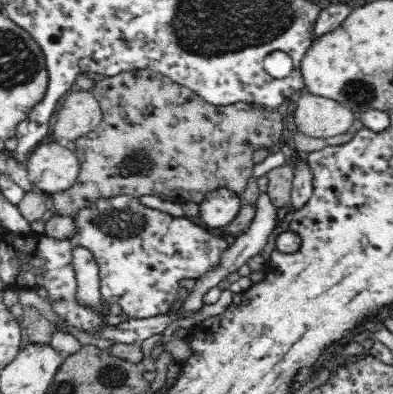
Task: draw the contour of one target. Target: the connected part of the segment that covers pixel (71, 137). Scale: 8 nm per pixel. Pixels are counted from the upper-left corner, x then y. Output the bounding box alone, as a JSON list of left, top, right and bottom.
[54,90,102,142]

